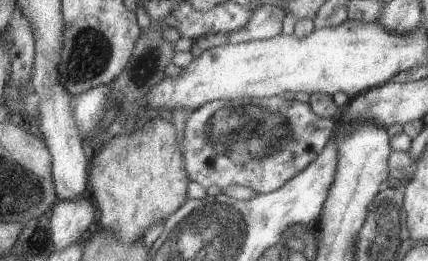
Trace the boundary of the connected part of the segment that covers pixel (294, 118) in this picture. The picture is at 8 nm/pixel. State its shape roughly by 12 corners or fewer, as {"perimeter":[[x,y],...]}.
{"perimeter":[[281,95],[213,100],[180,151],[204,190],[279,189],[338,127]]}

